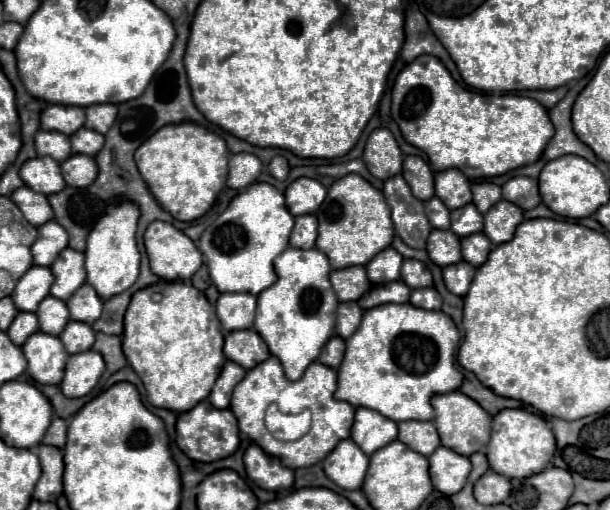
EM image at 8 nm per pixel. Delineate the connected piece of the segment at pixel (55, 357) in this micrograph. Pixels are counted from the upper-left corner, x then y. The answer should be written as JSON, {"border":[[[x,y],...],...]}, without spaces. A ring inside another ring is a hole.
{"border":[[[34,332],[22,352],[28,360],[28,374],[40,384],[60,384],[62,372],[68,360],[68,352],[62,348],[58,336],[46,336],[46,332]]]}

